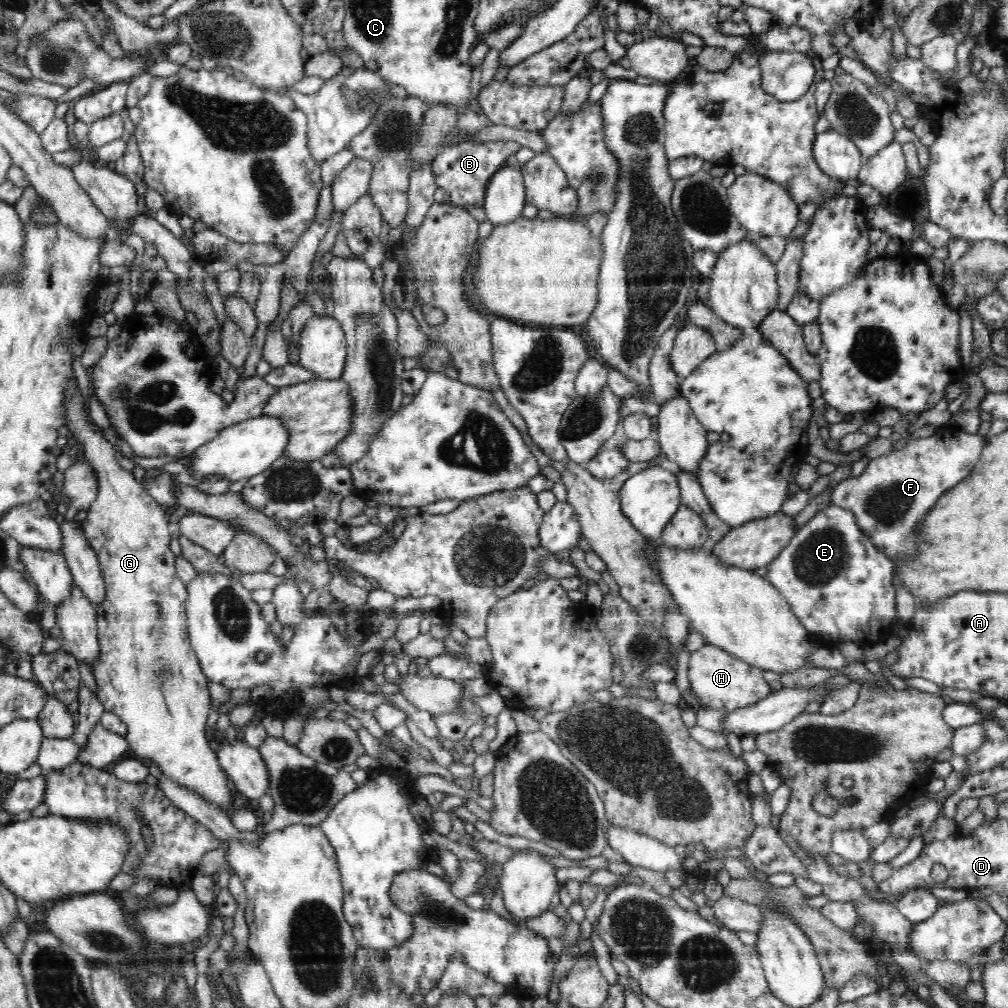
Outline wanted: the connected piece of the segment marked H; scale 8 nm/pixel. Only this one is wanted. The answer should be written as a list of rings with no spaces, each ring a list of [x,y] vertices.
[[[709,643],[690,654],[688,677],[692,693],[698,697],[702,708],[723,710],[727,715],[734,710],[757,703],[773,692],[770,684],[764,680],[763,671],[760,668],[751,666]]]

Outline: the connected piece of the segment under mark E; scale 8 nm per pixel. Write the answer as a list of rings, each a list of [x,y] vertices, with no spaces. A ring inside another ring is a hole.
[[[831,503],[820,508],[766,567],[766,579],[776,587],[796,619],[818,643],[824,638],[850,640],[858,647],[866,648],[892,635],[898,618],[893,584],[895,564],[874,546],[849,510]]]

